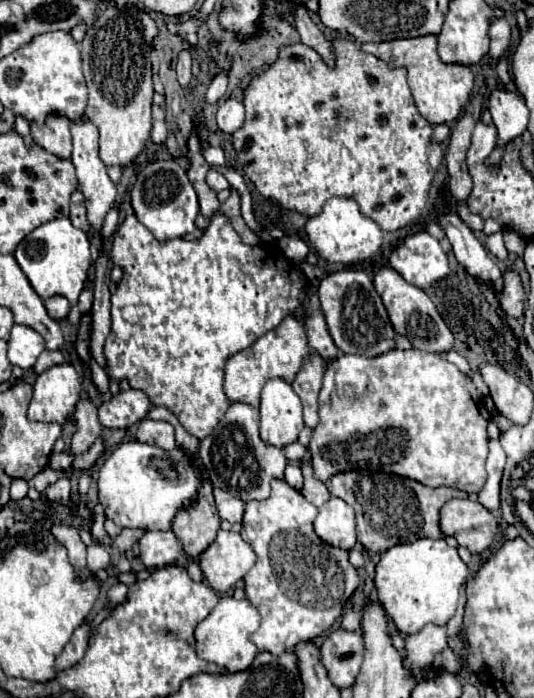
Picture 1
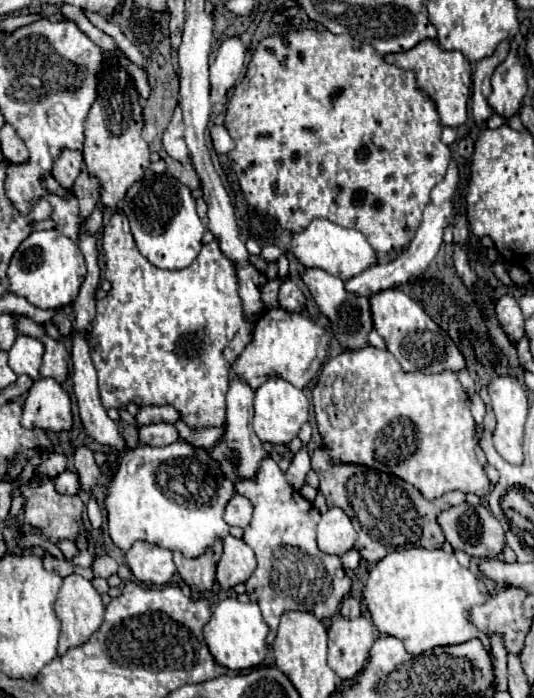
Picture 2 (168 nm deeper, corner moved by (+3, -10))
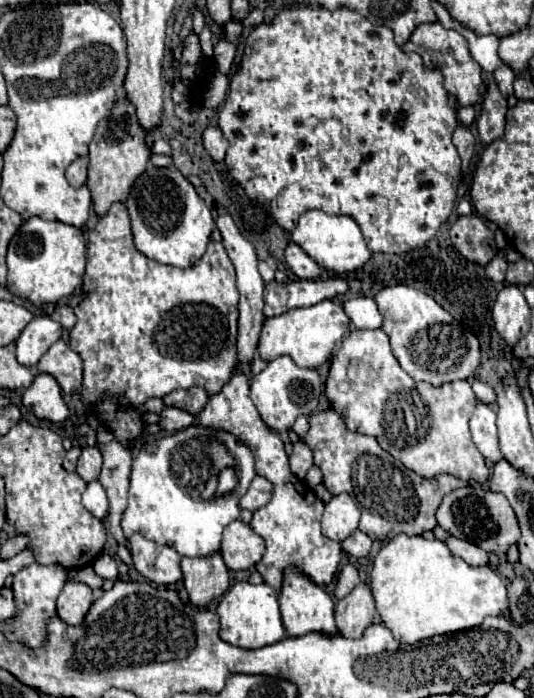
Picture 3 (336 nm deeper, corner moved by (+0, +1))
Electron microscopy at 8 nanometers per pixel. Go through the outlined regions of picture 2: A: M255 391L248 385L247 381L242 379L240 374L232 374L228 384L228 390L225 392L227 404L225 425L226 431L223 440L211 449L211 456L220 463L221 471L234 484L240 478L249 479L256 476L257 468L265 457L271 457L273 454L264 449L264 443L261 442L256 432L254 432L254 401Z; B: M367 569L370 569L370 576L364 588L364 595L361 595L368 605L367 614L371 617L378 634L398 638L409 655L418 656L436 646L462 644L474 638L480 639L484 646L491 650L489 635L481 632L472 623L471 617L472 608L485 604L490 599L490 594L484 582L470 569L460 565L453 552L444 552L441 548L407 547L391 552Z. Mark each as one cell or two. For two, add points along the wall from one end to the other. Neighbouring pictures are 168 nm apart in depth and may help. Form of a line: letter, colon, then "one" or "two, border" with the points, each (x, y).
A: one
B: one

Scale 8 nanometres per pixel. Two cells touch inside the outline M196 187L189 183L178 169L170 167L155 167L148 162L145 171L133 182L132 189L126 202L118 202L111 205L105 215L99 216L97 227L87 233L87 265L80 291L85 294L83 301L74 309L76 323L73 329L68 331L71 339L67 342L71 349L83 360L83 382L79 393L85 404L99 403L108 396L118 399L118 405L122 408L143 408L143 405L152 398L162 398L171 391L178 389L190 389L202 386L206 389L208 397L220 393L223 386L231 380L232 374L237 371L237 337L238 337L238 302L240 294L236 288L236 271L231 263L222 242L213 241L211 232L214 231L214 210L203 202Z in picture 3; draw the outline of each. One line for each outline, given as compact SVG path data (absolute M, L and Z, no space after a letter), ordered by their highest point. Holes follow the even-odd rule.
M148 162L145 171L139 174L139 177L133 182L125 202L130 215L135 247L140 253L153 261L179 268L194 265L201 259L207 250L207 244L212 241L211 232L216 228L215 213L213 209L205 205L204 199L197 195L195 188L178 169L155 167L151 162Z
M118 202L111 205L105 215L99 216L97 227L87 233L87 265L84 273L83 283L80 291L85 294L83 301L74 309L76 323L73 329L68 331L71 339L67 342L71 349L83 360L83 382L79 393L85 404L99 403L108 396L118 399L118 405L122 408L143 408L143 405L152 398L162 398L171 391L178 389L190 389L191 387L202 386L206 389L208 397L220 393L223 386L231 380L232 374L237 371L237 337L238 337L238 302L240 294L236 288L236 271L231 263L222 242L210 241L207 250L196 264L185 268L164 265L143 255L135 247L133 232L131 230L130 215L125 202Z

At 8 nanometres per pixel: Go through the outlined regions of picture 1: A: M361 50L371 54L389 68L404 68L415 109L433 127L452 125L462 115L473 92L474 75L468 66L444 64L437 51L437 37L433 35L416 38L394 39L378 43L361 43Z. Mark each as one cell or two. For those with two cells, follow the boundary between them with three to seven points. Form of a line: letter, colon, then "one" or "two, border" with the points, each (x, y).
A: one

